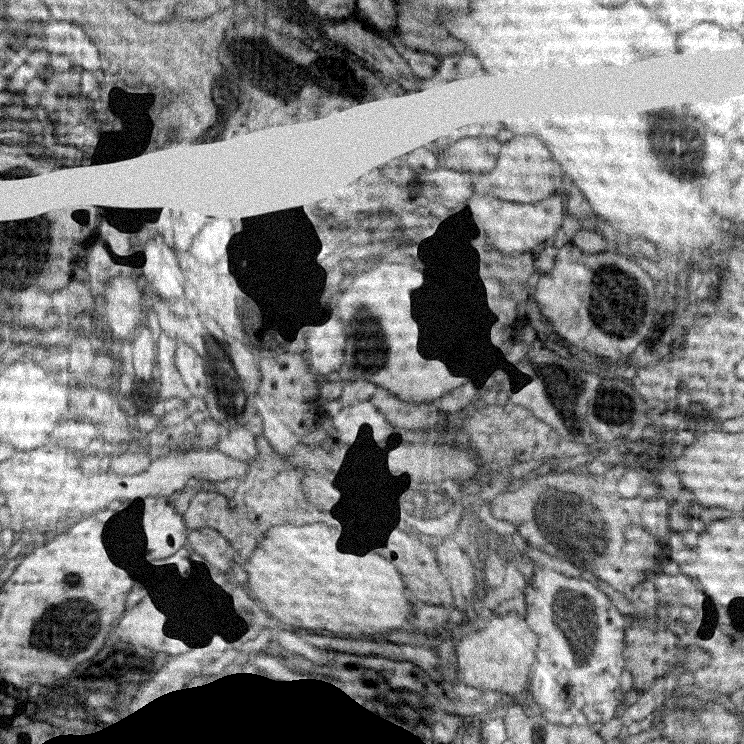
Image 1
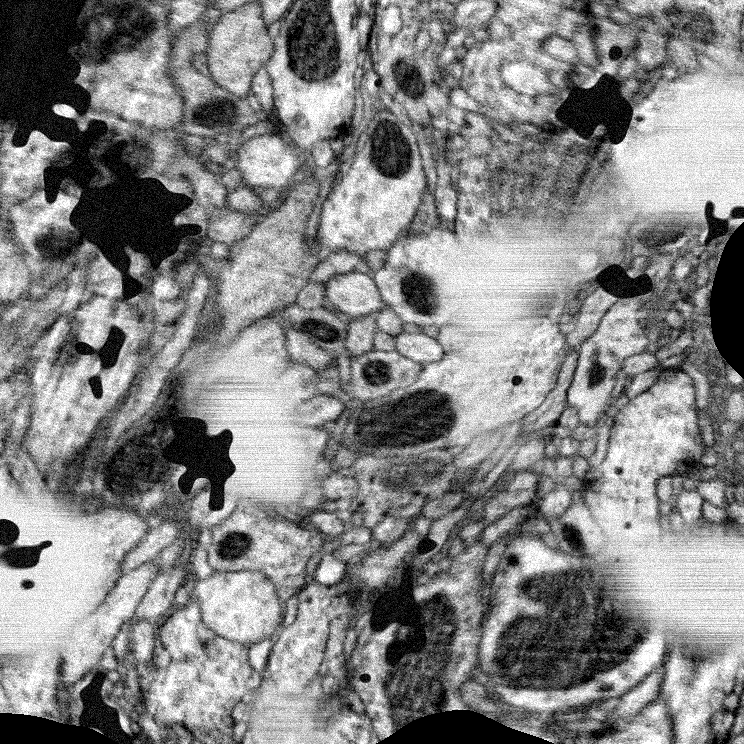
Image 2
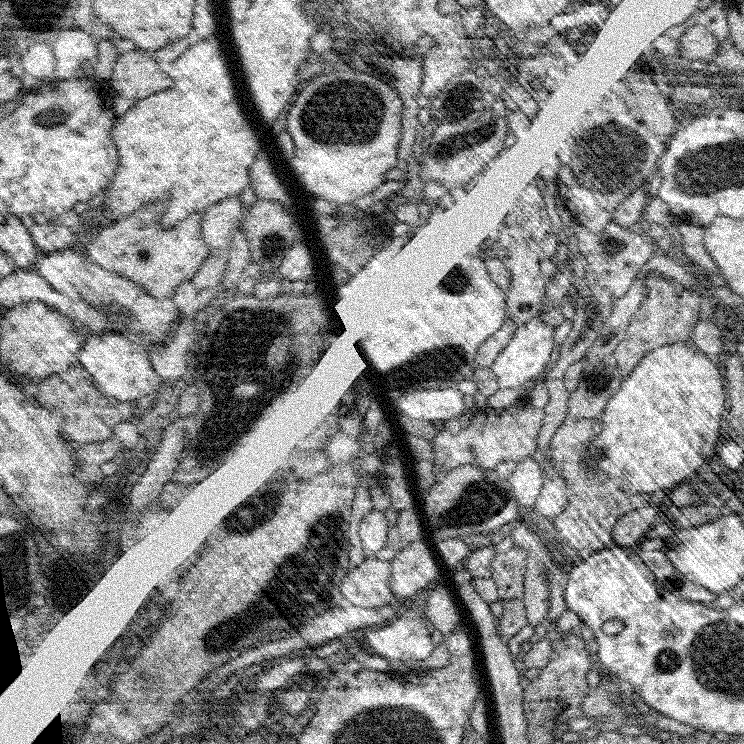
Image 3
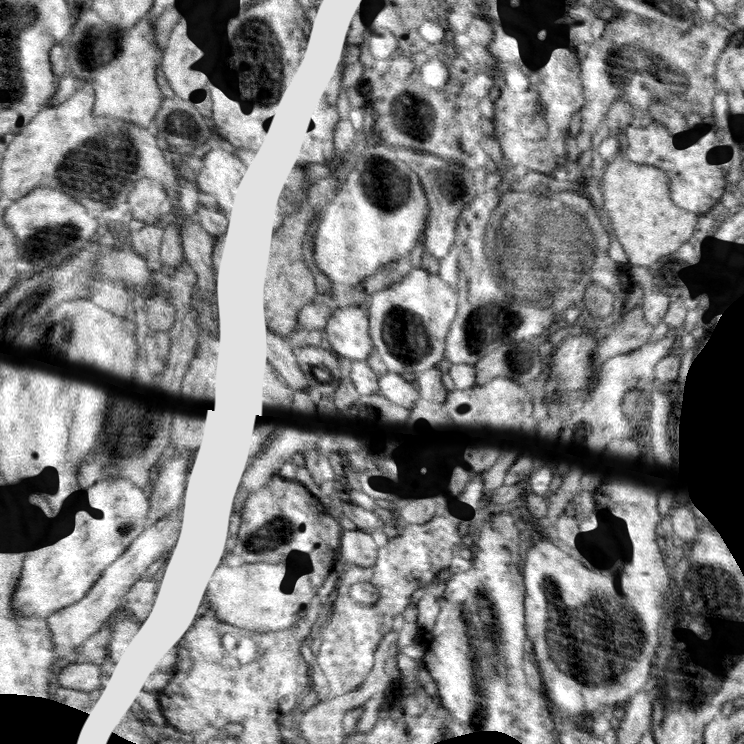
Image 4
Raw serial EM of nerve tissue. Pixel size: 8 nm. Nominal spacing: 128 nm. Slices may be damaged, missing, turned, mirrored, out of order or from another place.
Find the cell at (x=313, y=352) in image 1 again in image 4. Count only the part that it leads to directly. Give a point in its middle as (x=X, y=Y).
(x=350, y=335)

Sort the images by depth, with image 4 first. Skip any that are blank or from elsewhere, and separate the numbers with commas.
4, 2, 3, 1

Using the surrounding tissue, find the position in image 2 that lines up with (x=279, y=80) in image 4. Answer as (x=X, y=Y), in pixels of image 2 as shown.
(x=335, y=59)

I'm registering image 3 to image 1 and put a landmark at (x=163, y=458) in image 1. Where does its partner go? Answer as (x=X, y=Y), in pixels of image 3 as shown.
(x=531, y=583)

